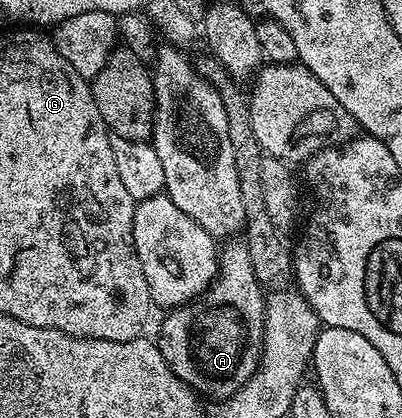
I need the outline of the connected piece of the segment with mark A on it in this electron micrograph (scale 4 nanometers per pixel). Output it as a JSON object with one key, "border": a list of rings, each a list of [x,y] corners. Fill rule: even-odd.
{"border":[[[227,243],[222,246],[219,253],[219,274],[215,280],[211,282],[210,287],[198,297],[194,297],[187,305],[179,305],[176,309],[170,310],[166,314],[167,317],[159,325],[159,337],[157,336],[157,344],[161,355],[165,359],[165,363],[173,371],[173,375],[177,375],[177,379],[181,379],[196,393],[202,395],[204,398],[215,397],[214,399],[226,399],[232,397],[234,393],[241,388],[241,386],[249,380],[252,375],[259,369],[259,358],[263,356],[263,332],[265,331],[265,311],[267,310],[267,302],[265,300],[265,289],[259,284],[258,277],[254,275],[253,263],[249,259],[249,251],[243,243],[238,245],[231,245],[235,243]]]}

